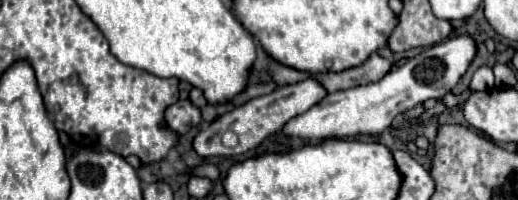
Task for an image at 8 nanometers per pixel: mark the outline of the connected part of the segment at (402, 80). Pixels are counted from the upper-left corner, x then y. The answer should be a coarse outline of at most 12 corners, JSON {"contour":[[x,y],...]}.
{"contour":[[445,38],[283,126],[305,140],[381,134],[451,92],[477,56]]}

